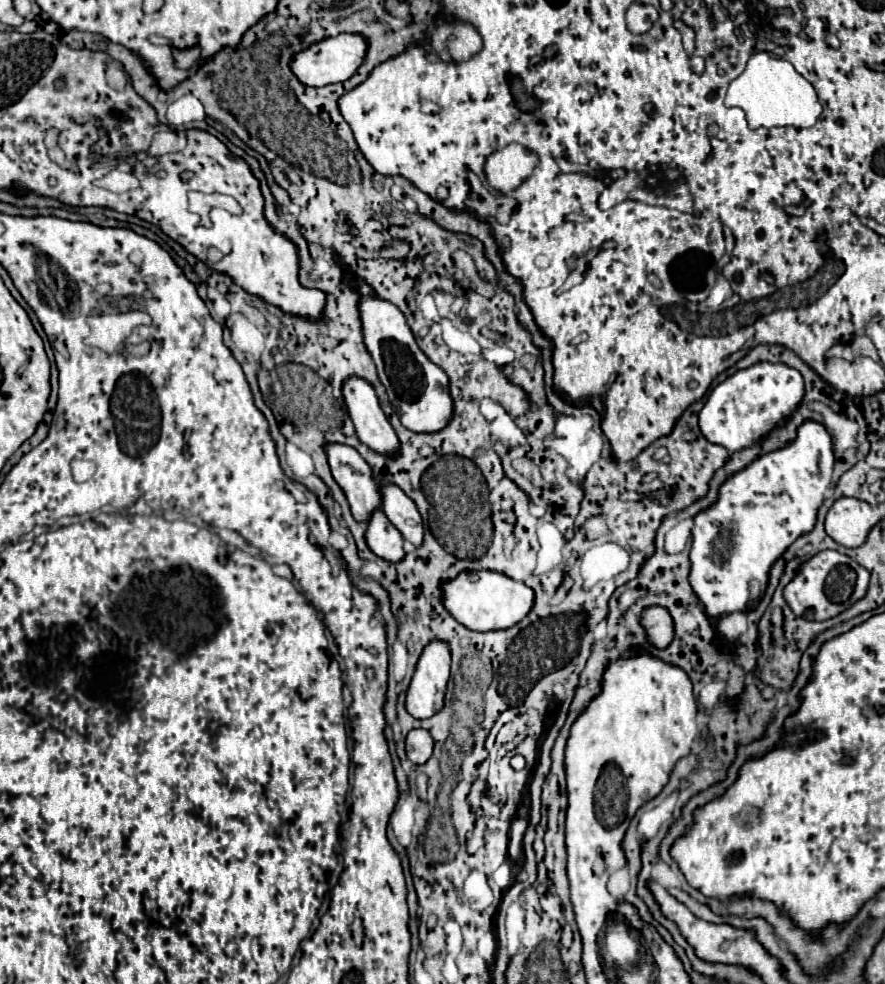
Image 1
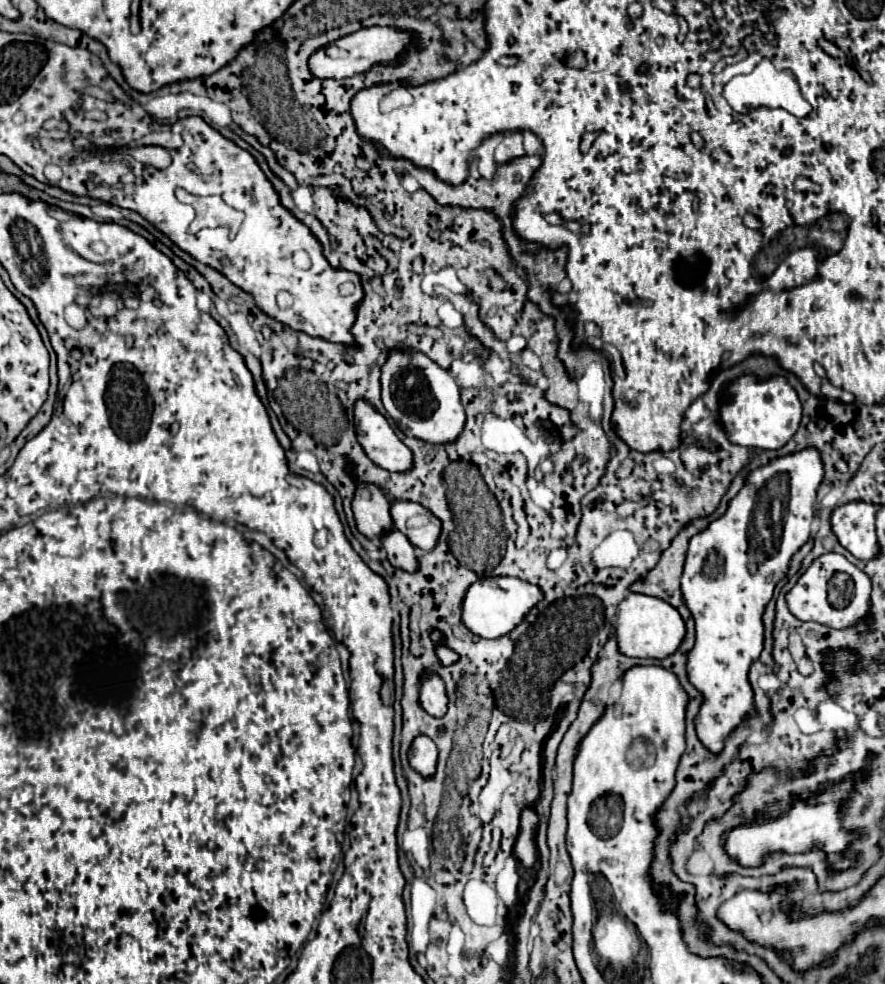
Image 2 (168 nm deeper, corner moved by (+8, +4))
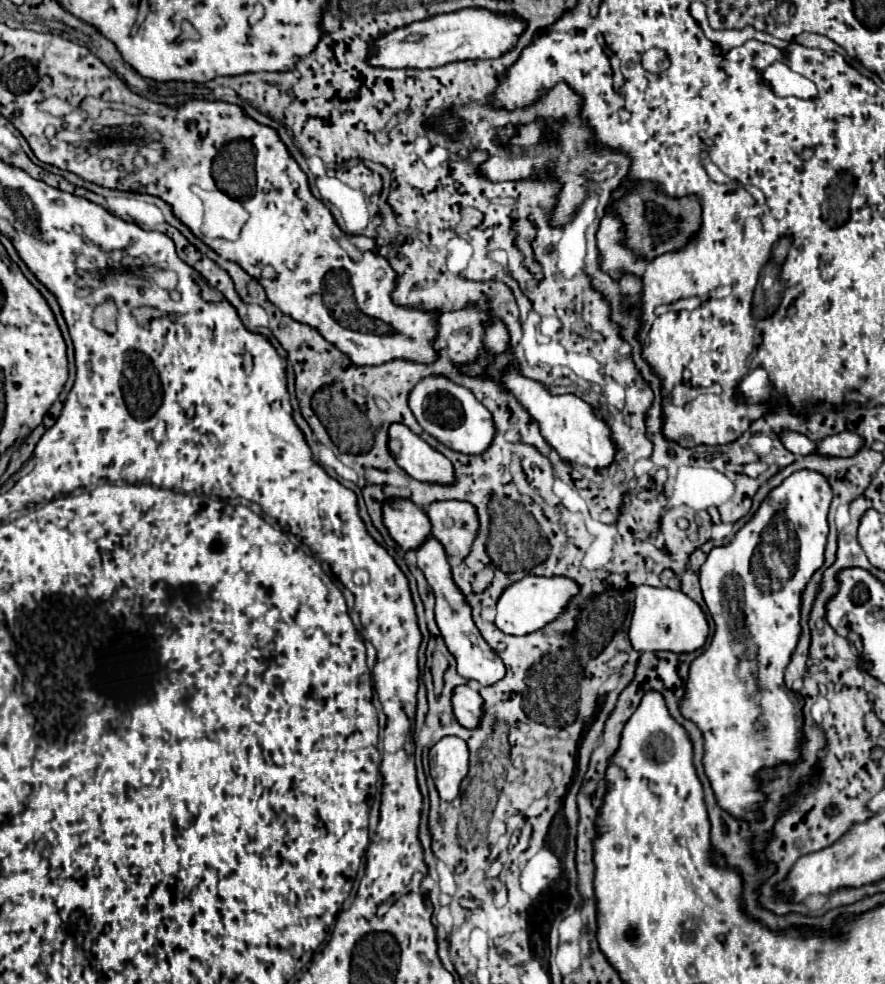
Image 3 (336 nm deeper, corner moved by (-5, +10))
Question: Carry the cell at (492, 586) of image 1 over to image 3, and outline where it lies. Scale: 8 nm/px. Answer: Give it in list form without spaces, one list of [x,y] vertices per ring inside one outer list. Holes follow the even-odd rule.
[[[528,574],[522,580],[510,584],[498,598],[498,614],[496,614],[496,628],[502,630],[504,634],[530,634],[540,630],[544,624],[552,622],[562,610],[564,604],[578,592],[578,584],[570,578],[564,576],[554,576],[554,578],[544,578],[544,576],[534,576]]]

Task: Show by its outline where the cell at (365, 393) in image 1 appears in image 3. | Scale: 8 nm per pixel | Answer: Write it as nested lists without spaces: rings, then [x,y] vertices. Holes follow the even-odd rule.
[[[390,424],[388,428],[388,450],[396,464],[404,468],[414,480],[420,482],[452,482],[450,460],[428,446],[418,434],[404,424]]]

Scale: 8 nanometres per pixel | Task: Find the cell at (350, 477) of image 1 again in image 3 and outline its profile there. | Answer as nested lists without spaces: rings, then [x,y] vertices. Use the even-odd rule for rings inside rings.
[[[394,498],[382,502],[382,520],[388,534],[404,550],[418,548],[430,536],[428,516],[408,498]]]

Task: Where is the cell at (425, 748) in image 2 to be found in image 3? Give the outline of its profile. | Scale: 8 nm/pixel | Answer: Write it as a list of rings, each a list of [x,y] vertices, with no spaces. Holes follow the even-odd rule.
[[[444,736],[430,748],[430,776],[442,800],[454,800],[468,772],[468,746],[462,738]]]

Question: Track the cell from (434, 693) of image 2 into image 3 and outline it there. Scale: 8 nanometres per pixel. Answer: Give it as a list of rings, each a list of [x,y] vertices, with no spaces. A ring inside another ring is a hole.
[[[468,684],[456,686],[452,690],[452,708],[454,708],[454,716],[456,720],[466,726],[466,728],[474,728],[478,724],[478,718],[482,714],[480,710],[482,706],[482,698],[476,690],[472,690]]]

